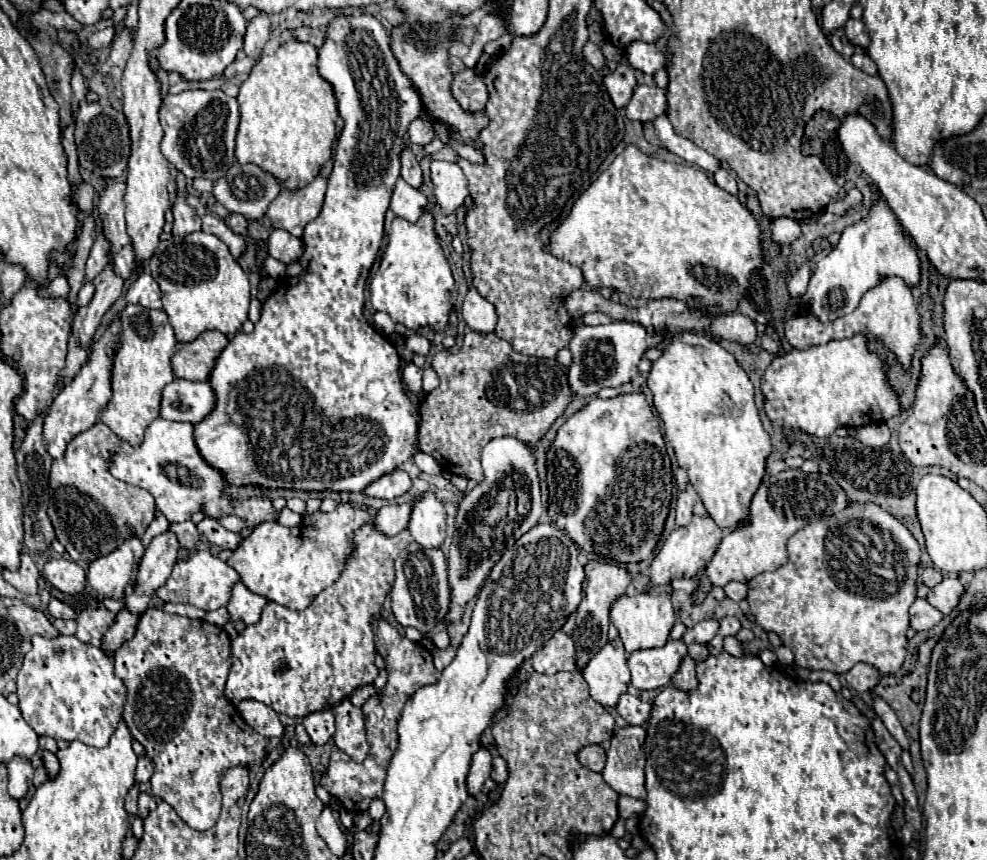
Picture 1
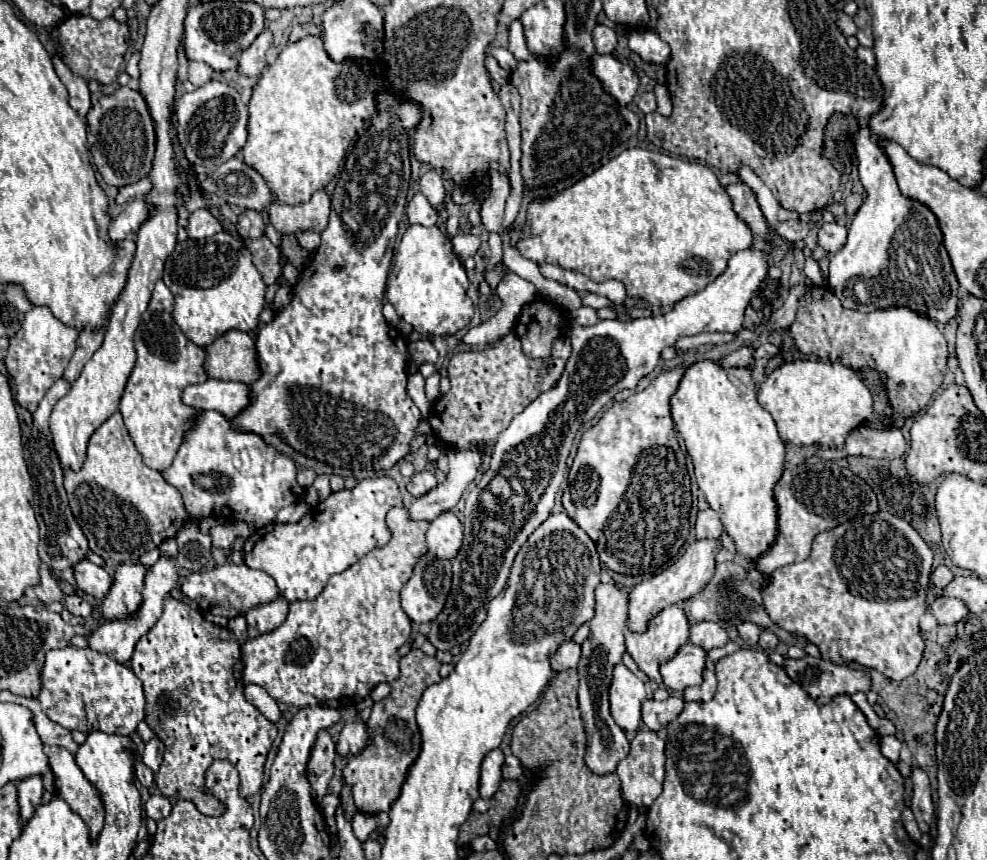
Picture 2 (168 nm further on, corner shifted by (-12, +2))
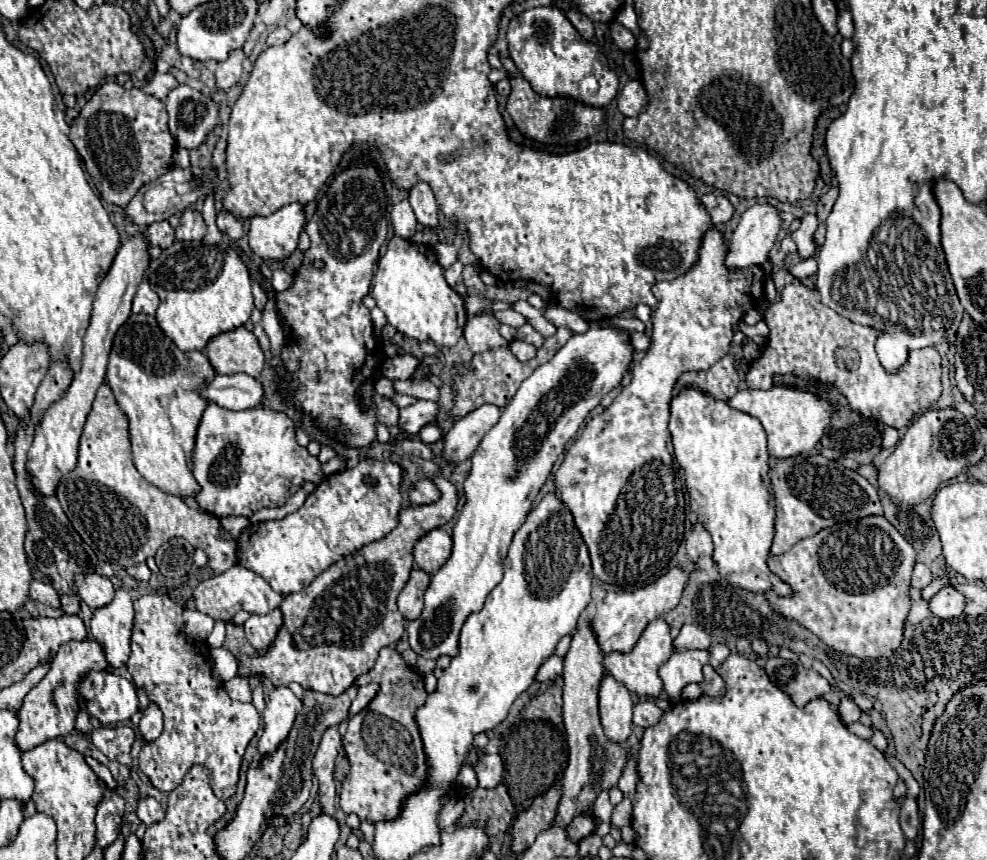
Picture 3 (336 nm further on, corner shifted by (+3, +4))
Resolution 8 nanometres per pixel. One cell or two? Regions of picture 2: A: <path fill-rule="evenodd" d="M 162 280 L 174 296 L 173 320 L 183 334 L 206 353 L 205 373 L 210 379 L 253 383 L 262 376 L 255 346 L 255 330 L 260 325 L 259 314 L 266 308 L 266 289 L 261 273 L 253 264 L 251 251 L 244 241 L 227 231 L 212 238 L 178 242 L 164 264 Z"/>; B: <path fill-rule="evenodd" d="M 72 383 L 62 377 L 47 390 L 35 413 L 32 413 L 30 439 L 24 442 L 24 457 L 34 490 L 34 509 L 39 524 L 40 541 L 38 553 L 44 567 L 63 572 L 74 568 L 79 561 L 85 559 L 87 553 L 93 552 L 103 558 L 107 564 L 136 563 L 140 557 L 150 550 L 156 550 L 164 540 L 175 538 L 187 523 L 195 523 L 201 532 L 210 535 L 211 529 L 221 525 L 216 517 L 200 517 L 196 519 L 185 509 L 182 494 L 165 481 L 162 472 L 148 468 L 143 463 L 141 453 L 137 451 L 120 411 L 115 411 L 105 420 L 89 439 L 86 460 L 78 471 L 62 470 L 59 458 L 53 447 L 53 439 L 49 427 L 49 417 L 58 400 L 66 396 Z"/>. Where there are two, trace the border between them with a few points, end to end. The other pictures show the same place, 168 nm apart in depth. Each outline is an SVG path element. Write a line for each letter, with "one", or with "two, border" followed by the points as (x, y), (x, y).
A: two, border (254, 333), (240, 329), (229, 329), (219, 335), (204, 349)
B: two, border (64, 471), (63, 487), (68, 506), (86, 538), (90, 550)

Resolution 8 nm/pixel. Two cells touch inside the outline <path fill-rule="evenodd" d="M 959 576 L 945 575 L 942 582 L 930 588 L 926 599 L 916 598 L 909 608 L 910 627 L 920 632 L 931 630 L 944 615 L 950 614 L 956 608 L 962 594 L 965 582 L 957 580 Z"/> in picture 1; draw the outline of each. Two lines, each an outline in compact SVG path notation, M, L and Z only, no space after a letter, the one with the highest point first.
M945 575L942 582L928 591L927 602L944 615L950 614L956 608L964 593L965 582L961 584L958 578L957 575L954 577Z
M916 598L913 601L913 605L909 608L909 615L910 627L916 632L931 630L944 617L943 613L923 598Z

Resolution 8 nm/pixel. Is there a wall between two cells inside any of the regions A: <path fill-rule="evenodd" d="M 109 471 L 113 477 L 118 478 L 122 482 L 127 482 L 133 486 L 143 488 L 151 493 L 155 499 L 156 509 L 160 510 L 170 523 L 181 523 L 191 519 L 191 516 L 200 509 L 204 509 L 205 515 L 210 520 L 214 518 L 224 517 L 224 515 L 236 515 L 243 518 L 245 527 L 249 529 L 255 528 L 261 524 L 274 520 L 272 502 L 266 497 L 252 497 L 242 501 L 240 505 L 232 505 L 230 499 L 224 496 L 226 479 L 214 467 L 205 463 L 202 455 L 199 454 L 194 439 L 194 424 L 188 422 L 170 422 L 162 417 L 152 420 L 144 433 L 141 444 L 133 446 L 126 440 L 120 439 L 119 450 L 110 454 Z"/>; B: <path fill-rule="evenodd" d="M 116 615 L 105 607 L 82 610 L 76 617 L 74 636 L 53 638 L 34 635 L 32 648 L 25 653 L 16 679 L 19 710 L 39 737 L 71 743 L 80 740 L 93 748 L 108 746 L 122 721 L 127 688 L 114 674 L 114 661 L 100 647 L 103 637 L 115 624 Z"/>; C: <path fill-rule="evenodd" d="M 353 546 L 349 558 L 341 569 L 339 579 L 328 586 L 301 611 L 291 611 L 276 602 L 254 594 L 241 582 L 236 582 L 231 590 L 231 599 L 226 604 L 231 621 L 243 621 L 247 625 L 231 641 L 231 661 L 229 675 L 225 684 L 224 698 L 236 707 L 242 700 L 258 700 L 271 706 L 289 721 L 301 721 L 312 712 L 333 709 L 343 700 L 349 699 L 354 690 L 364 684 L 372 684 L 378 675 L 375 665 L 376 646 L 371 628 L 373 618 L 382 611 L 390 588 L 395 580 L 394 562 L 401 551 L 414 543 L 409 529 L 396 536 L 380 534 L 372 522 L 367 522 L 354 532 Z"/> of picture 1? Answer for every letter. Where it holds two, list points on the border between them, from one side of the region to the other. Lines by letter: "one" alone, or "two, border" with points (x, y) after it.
A: one
B: two, border (74, 636), (81, 641), (99, 647)
C: two, border (267, 600), (262, 607), (257, 621), (247, 625)

